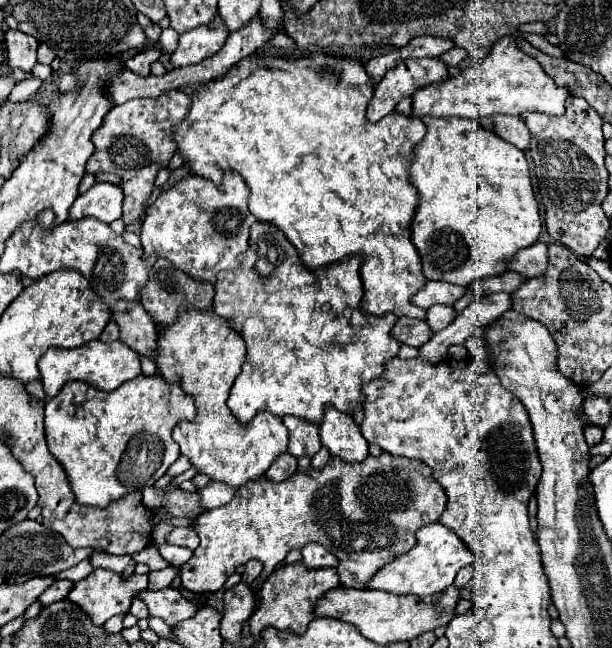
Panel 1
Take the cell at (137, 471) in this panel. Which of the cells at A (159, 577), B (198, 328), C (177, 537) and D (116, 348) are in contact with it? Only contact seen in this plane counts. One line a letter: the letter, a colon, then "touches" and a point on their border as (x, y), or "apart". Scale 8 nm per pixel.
A: apart
B: touches (183, 420)
C: apart
D: touches (93, 385)

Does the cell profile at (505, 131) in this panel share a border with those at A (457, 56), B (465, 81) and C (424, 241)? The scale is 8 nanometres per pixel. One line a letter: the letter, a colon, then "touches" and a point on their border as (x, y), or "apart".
A: apart
B: touches (507, 115)
C: touches (509, 142)

